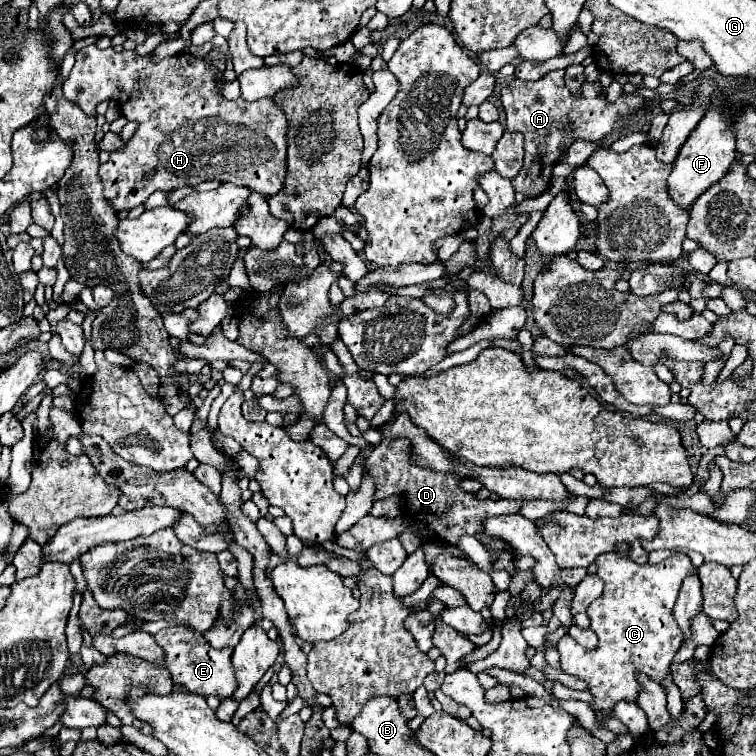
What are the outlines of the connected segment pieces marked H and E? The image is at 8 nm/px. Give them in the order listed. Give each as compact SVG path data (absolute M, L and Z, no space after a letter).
M88 45L78 51L76 63L68 75L66 93L68 99L76 101L78 106L90 116L96 115L96 108L106 99L114 99L128 121L138 121L140 127L136 135L128 141L126 149L110 153L110 161L100 165L100 179L104 181L104 199L116 207L116 213L130 211L142 205L154 191L172 191L184 185L198 185L204 181L230 181L236 185L250 187L260 195L276 195L284 189L286 179L286 133L288 121L284 111L274 103L272 97L260 99L256 103L246 103L242 97L228 101L218 93L216 73L224 69L224 59L218 57L218 49L212 49L204 59L190 53L180 53L178 57L166 57L158 63L150 55L138 57L134 51L116 53L114 49L98 49Z
M170 627L156 633L156 643L162 647L166 657L166 669L170 671L174 683L184 685L188 691L200 695L200 697L218 697L220 701L232 699L236 691L236 677L232 669L232 649L214 649L204 641L202 633L196 633L186 627Z

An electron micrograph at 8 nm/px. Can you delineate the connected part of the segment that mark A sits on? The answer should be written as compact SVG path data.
M564 69L550 71L540 81L522 81L512 79L502 87L502 105L506 111L506 129L518 131L524 135L526 155L524 165L512 185L524 197L540 197L548 191L552 179L552 167L562 157L562 149L570 147L574 141L600 141L606 137L620 119L632 119L638 109L646 107L646 101L636 95L622 95L616 103L606 103L606 97L600 95L602 85L590 83L584 85L584 97L572 97L564 85Z

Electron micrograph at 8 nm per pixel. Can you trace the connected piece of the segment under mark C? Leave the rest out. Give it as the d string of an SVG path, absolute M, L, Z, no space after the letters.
M680 551L658 565L638 565L616 553L602 553L596 563L596 575L604 581L604 593L590 603L586 613L598 635L598 645L586 649L570 635L564 635L556 643L556 649L560 653L560 671L588 683L592 695L590 709L596 713L598 727L602 727L602 717L610 715L618 701L638 699L640 673L660 685L670 673L670 663L684 643L684 633L672 617L672 607L684 577L694 571L694 565L690 557Z

